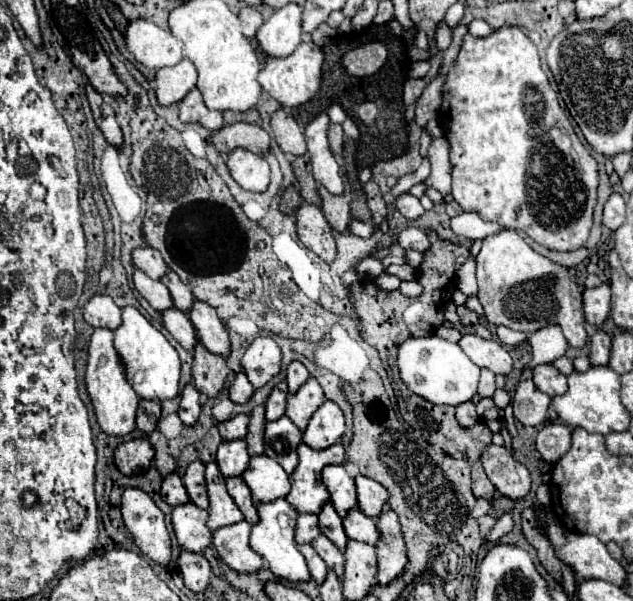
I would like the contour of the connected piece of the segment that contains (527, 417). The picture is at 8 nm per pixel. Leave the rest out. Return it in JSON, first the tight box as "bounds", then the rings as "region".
{"bounds":[511,380,551,426],"region":[[[521,380],[517,384],[517,392],[515,392],[515,400],[511,402],[515,418],[523,424],[523,426],[537,426],[543,424],[547,418],[547,408],[551,404],[551,398],[537,390],[533,380]]]}

